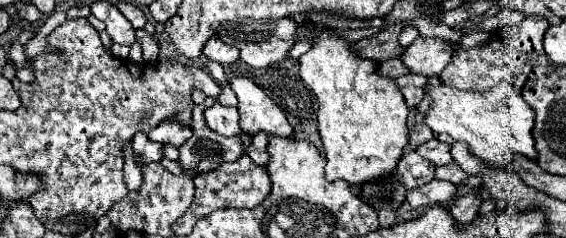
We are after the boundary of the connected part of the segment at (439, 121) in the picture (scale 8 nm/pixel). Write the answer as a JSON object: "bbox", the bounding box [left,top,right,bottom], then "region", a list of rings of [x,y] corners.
{"bbox":[425,77,535,167],"region":[[[511,77],[489,91],[461,91],[441,81],[425,85],[425,93],[431,97],[431,107],[425,113],[425,123],[435,135],[447,133],[455,141],[467,143],[469,151],[481,159],[505,167],[511,163],[515,153],[535,159],[535,143],[531,137],[533,129],[533,109],[523,101],[521,87],[527,77]]]}

